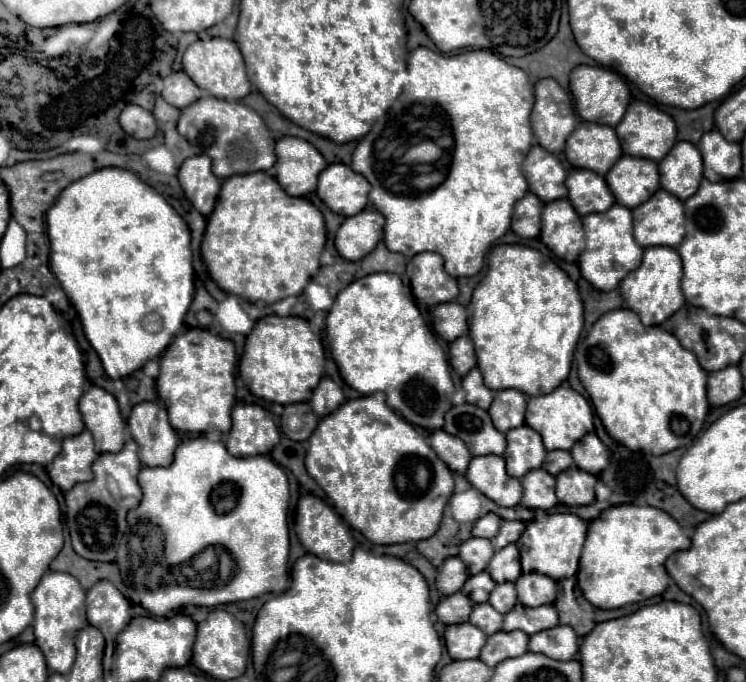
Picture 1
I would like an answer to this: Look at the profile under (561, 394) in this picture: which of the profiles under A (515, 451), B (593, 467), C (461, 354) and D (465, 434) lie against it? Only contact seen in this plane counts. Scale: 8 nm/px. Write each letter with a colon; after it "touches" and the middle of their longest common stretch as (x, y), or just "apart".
A: touches (540, 435)
B: touches (580, 439)
C: apart
D: apart

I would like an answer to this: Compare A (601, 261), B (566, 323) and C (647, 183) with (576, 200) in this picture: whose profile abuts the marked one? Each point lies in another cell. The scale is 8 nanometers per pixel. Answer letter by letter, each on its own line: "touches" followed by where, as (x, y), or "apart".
A: touches (599, 211)
B: apart
C: touches (609, 189)

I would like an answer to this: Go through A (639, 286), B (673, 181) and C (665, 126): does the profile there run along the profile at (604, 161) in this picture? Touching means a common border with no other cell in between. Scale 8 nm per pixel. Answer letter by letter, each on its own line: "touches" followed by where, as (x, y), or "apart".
A: apart
B: apart
C: touches (618, 140)

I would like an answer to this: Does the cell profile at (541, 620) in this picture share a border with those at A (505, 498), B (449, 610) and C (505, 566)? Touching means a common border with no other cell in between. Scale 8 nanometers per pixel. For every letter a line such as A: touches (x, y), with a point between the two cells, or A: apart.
A: apart
B: apart
C: apart

